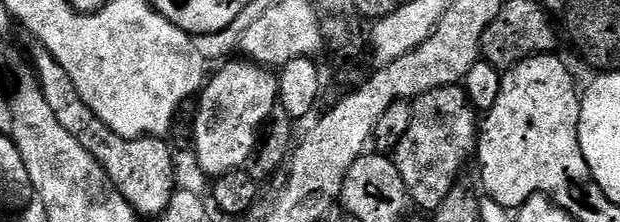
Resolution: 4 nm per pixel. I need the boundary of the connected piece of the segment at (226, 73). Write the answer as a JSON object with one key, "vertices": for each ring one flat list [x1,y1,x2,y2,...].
{"vertices":[[238,59,234,64,219,69,214,76,212,73,196,101,193,152,197,155,198,166,209,178,236,172,248,165,249,156,257,144,259,129,265,123,267,114,271,114,279,102,278,77,268,67]]}

